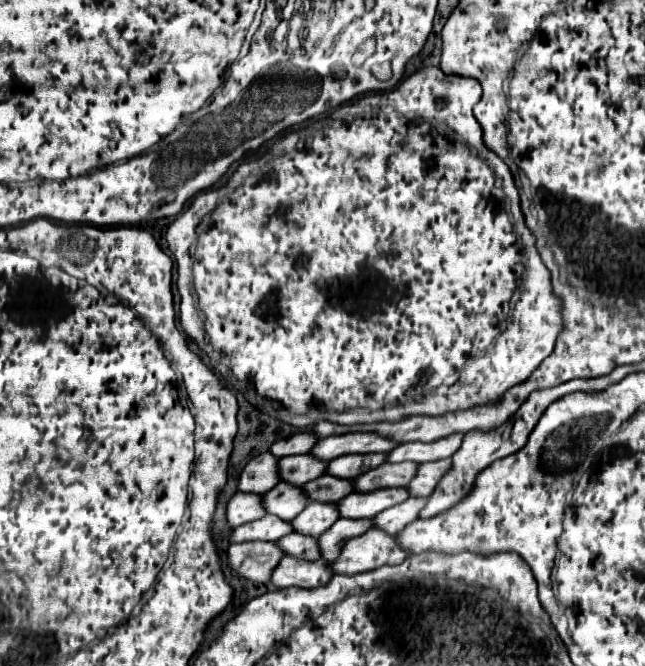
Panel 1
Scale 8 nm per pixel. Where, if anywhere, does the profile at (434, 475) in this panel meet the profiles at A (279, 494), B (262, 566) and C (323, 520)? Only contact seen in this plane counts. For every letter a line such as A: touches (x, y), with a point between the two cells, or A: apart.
A: apart
B: apart
C: apart

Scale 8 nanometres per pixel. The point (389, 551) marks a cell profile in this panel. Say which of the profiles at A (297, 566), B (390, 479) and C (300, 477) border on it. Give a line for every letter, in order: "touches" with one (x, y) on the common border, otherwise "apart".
A: touches (330, 568)
B: apart
C: apart

